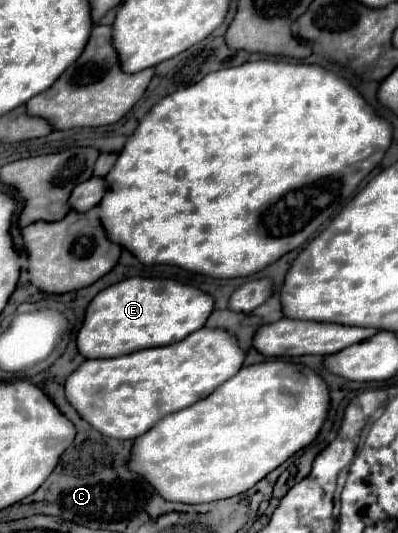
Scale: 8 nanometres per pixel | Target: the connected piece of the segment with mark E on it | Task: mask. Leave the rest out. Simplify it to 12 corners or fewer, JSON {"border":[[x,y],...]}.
{"border":[[164,278],[100,290],[76,334],[84,358],[180,342],[214,300]]}

